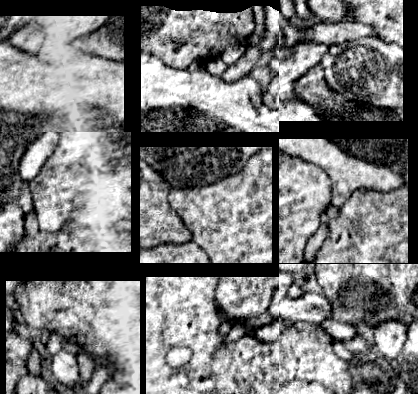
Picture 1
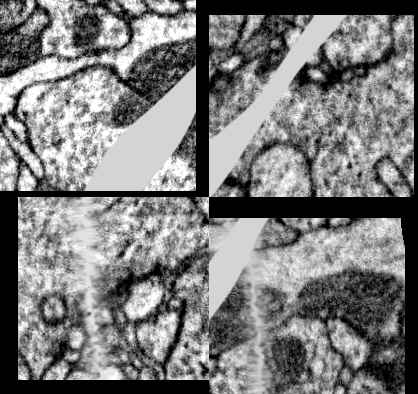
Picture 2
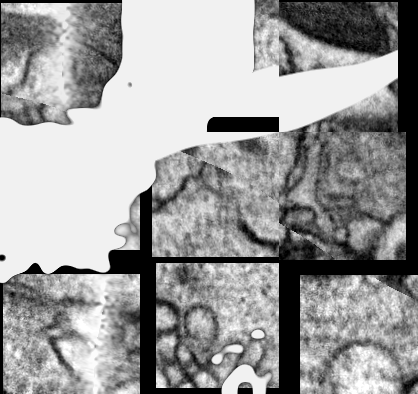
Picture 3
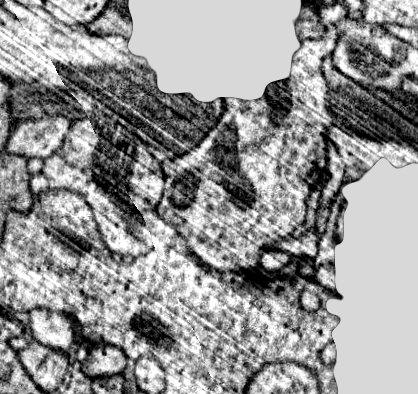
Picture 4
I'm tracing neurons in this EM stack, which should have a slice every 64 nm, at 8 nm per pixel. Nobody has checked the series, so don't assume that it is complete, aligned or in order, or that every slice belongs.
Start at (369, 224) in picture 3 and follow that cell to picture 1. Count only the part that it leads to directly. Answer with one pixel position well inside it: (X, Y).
(391, 337)

